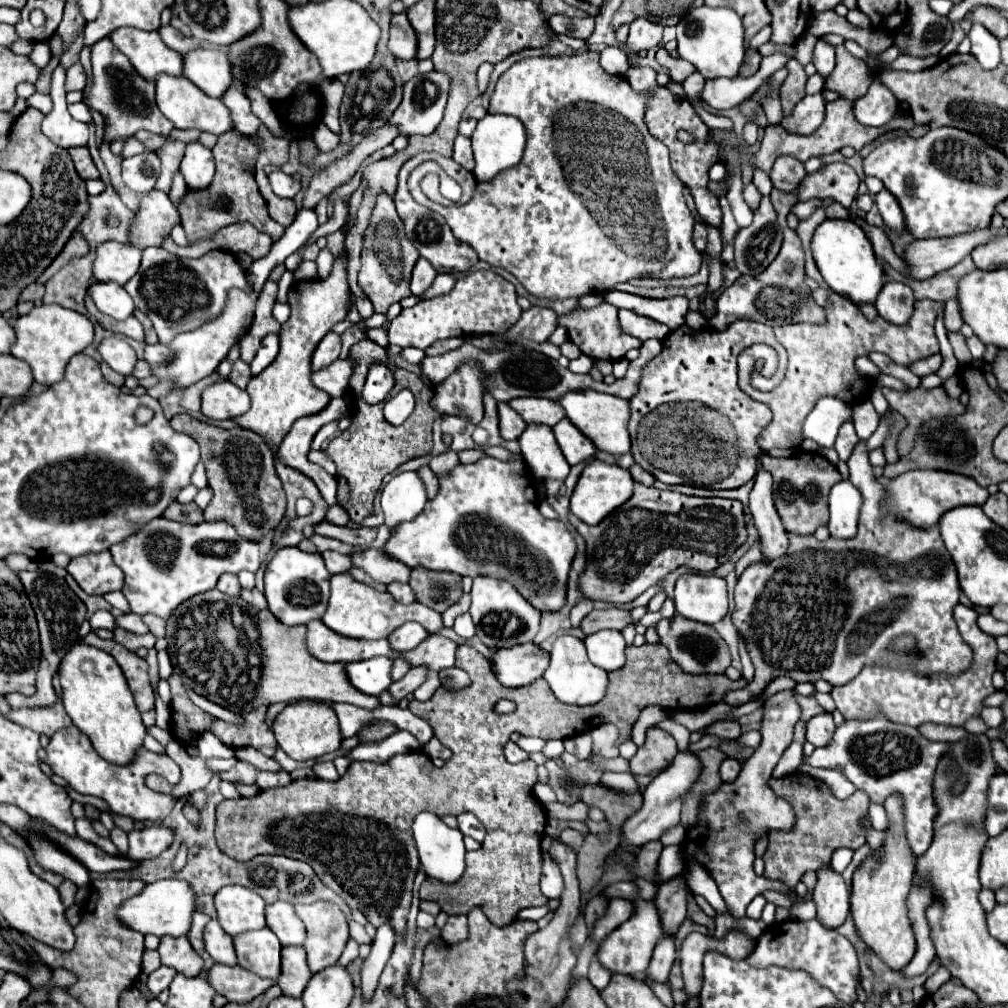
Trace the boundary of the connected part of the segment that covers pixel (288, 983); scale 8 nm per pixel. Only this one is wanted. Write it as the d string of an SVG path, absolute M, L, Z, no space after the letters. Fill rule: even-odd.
M286 946L282 950L282 974L278 978L278 986L284 996L300 998L312 972L306 964L306 952L302 946Z

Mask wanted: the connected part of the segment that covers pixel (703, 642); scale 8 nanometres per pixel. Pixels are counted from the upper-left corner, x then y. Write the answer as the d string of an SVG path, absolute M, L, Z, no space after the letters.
M674 614L672 618L662 618L660 626L656 624L656 630L660 634L662 644L670 650L674 662L690 674L722 674L730 666L730 650L726 642L720 638L720 634L714 630L714 626L694 622L688 618L682 618Z

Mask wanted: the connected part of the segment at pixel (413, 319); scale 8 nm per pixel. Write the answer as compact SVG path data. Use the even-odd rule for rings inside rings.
M476 270L458 278L448 294L420 300L416 306L404 308L388 328L388 346L414 346L426 350L430 344L444 338L496 334L514 326L520 312L522 310L518 306L518 294L514 284L510 284L492 270Z

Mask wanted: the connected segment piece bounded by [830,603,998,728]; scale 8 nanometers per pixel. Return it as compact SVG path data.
M960 603L960 634L970 637L970 646L974 650L972 668L960 676L920 676L914 670L900 668L884 668L884 666L866 666L854 680L842 686L832 688L832 698L836 708L844 716L844 720L870 720L878 714L884 714L890 722L920 726L924 722L946 724L946 726L964 726L970 718L980 716L984 708L984 700L996 692L992 684L992 674L996 672L996 656L998 646L996 638L984 634L976 618L979 614L974 608Z

